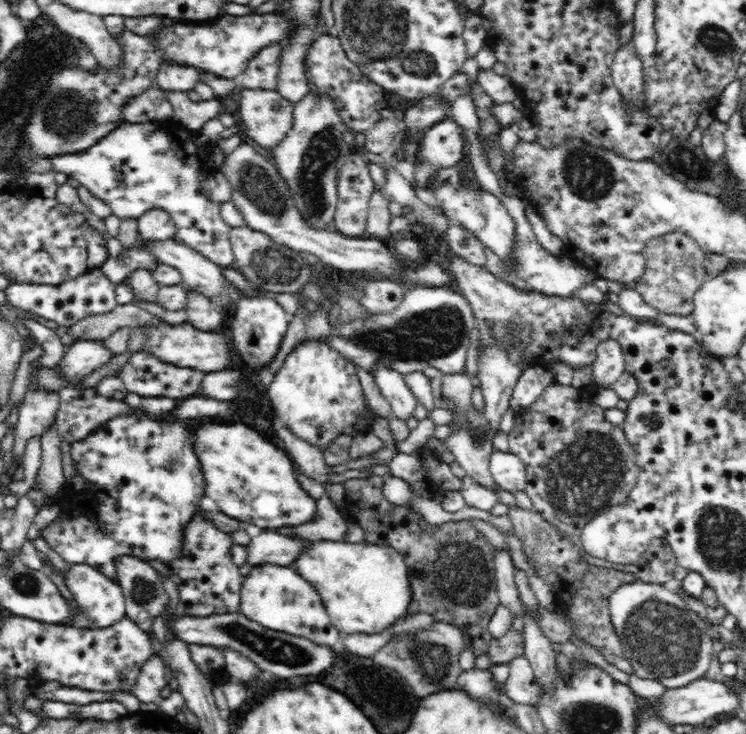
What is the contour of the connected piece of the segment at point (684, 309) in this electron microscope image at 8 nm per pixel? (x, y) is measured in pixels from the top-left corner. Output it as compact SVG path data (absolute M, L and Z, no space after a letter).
M670 232L658 238L650 238L644 248L644 257L646 257L646 268L638 275L635 281L630 285L643 298L648 306L655 308L658 314L678 314L678 316L688 316L695 308L693 302L696 291L702 286L702 283L708 278L706 271L706 262L712 252L704 250L691 235L681 232Z

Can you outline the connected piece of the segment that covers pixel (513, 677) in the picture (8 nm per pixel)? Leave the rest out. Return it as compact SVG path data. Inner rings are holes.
M516 655L508 665L509 677L504 683L506 695L516 703L531 704L536 708L540 698L540 685L529 660L525 655Z

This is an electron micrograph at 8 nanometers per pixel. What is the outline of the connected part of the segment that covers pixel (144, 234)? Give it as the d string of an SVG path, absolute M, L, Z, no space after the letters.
M154 209L137 218L139 238L142 243L164 242L176 239L177 228L170 214L164 210Z

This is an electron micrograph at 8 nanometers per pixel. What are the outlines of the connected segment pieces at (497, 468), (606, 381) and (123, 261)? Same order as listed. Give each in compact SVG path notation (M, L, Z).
M494 451L489 462L489 472L502 491L514 493L527 486L527 468L518 456L510 452Z
M603 340L596 347L596 356L592 364L596 387L612 388L624 370L624 353L614 340Z
M123 249L120 256L114 258L109 254L104 262L100 264L100 272L108 277L108 280L116 283L122 283L124 277L129 277L135 270L146 269L148 272L154 272L159 266L158 257L150 255L146 250Z

